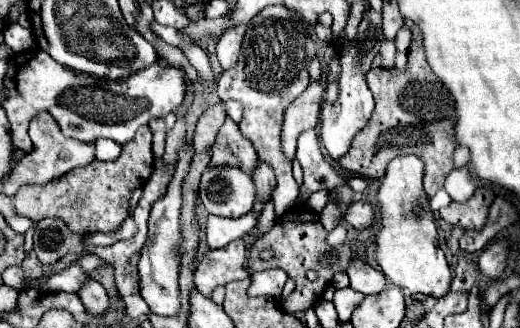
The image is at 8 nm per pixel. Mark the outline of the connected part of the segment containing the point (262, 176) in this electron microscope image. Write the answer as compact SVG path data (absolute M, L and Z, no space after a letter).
M262 163L260 171L256 171L256 175L252 177L254 185L256 185L256 197L260 203L268 203L272 199L272 193L276 189L276 179L274 179L274 171Z

